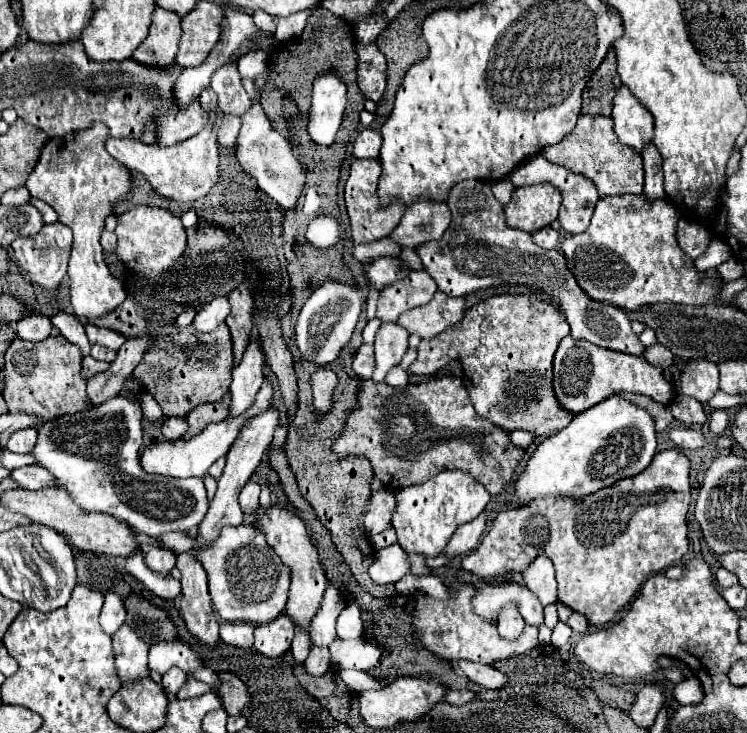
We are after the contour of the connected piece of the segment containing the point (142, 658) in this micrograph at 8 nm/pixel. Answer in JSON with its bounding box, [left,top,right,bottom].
[113,624,151,684]

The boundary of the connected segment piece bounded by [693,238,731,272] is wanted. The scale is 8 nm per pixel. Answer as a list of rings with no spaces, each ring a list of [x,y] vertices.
[[[715,240],[713,244],[709,244],[709,248],[703,252],[703,256],[699,256],[697,260],[693,260],[693,266],[697,272],[705,272],[709,268],[717,268],[721,262],[731,258],[731,248],[725,240]]]

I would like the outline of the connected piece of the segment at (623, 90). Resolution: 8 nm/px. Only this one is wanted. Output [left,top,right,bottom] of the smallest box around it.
[613,86,653,152]

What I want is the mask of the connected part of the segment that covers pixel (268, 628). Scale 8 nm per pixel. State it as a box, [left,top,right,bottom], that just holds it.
[253,614,295,658]

